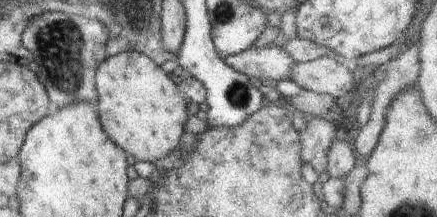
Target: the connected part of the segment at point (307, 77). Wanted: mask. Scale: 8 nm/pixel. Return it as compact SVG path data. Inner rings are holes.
M333 56L295 63L290 80L306 90L331 95L335 99L355 90L351 67L335 60Z

